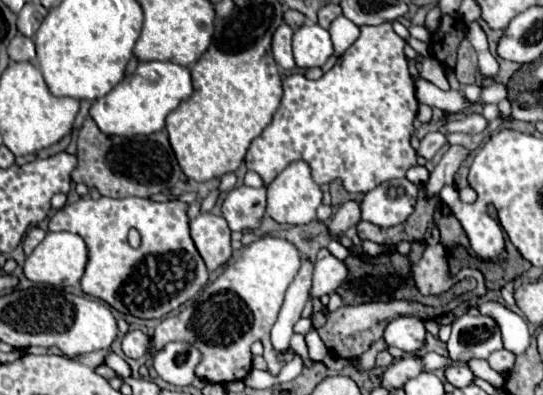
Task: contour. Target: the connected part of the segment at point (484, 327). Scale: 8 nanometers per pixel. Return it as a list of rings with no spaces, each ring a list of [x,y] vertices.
[[[465,314],[453,322],[453,332],[447,342],[451,360],[469,362],[471,358],[487,358],[501,348],[501,332],[491,316]]]

